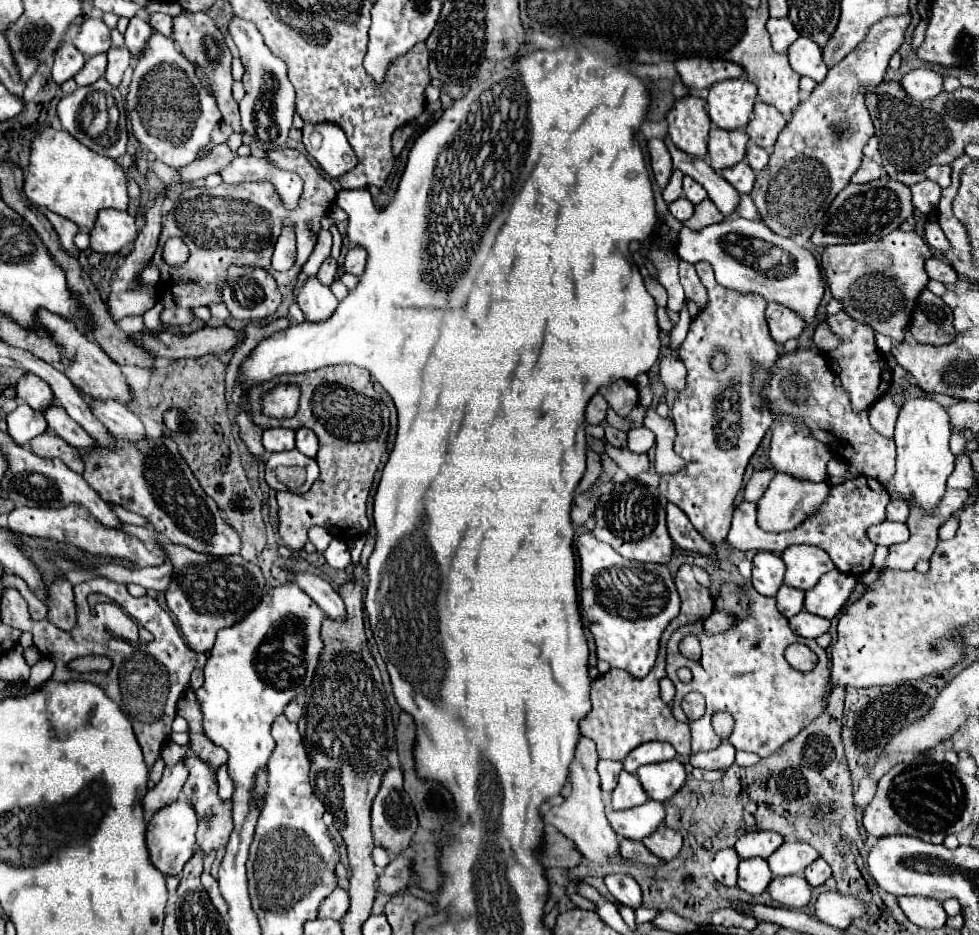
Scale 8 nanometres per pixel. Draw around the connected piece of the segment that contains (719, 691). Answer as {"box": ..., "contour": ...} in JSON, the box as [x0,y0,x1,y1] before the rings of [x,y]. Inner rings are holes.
{"box":[666,584,830,758],"contour":[[[724,584],[714,608],[734,612],[738,616],[738,624],[732,630],[716,636],[706,636],[702,624],[688,624],[686,628],[680,628],[676,634],[672,634],[668,642],[666,672],[676,686],[672,712],[676,720],[688,722],[680,704],[688,692],[700,692],[706,698],[706,712],[702,718],[688,722],[692,730],[692,754],[710,752],[722,744],[722,738],[714,732],[712,716],[716,712],[728,712],[734,718],[734,728],[728,736],[728,742],[736,750],[754,752],[760,758],[766,758],[826,710],[830,696],[830,670],[826,652],[816,644],[816,640],[810,640],[808,648],[818,654],[814,672],[794,670],[784,660],[784,650],[794,642],[802,642],[802,638],[790,630],[788,620],[776,610],[776,598],[760,596],[752,586],[738,588],[734,584]],[[694,632],[702,646],[700,660],[690,660],[678,650],[682,638]],[[682,666],[692,670],[692,682],[688,684],[680,682],[676,674]]]}

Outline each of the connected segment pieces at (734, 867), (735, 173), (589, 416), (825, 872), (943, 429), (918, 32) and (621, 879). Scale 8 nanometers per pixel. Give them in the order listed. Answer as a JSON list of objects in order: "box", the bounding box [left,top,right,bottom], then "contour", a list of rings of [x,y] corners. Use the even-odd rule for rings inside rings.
[{"box":[712,848,740,886],"contour":[[[734,848],[720,850],[712,860],[712,874],[724,886],[736,886],[738,880],[738,864],[740,858]]]},{"box":[722,160,756,194],"contour":[[[742,160],[740,164],[722,170],[722,176],[740,192],[740,194],[750,194],[752,186],[754,186],[754,178],[756,174],[752,172],[752,168],[748,168],[748,162]]]},{"box":[586,394,608,424],"contour":[[[594,394],[592,400],[586,406],[586,422],[600,424],[604,420],[604,416],[606,416],[606,408],[608,408],[606,400],[600,394]]]},{"box":[804,858,832,886],"contour":[[[816,858],[816,862],[812,862],[804,870],[804,874],[806,874],[806,880],[808,880],[810,886],[820,886],[820,884],[824,884],[832,876],[828,862],[824,862],[822,858]]]},{"box":[890,398,954,514],"contour":[[[914,398],[900,408],[894,442],[898,448],[896,474],[890,486],[910,504],[926,514],[936,514],[936,508],[946,492],[946,478],[954,470],[954,454],[948,448],[950,440],[950,420],[946,408],[928,398]]]},{"box":[912,18,928,50],"contour":[[[922,18],[920,22],[918,22],[918,26],[914,28],[914,32],[912,32],[912,50],[918,50],[920,46],[922,46],[922,42],[924,42],[924,38],[926,38],[926,28],[928,28],[928,20],[926,18]]]},{"box":[604,874,642,908],"contour":[[[608,874],[604,878],[604,884],[608,886],[610,894],[622,902],[624,906],[630,908],[638,908],[642,902],[642,894],[640,894],[640,886],[636,884],[634,878],[630,876],[622,876],[622,874]]]}]

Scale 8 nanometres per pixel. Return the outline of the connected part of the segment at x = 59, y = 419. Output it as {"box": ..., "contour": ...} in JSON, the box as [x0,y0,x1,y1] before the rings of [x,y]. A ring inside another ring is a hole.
{"box":[44,406,92,448],"contour":[[[50,406],[44,412],[44,418],[48,422],[48,428],[54,430],[54,434],[60,436],[62,440],[66,440],[68,444],[72,444],[76,448],[90,448],[92,446],[92,438],[88,436],[88,432],[84,432],[84,428],[80,428],[80,424],[76,424],[68,416],[68,412],[64,412],[64,408]]]}

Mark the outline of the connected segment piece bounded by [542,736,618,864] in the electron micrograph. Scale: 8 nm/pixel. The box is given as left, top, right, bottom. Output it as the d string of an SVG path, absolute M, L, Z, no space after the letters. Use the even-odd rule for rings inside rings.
M580 736L578 744L576 744L574 760L570 764L570 776L568 776L570 794L568 794L568 798L564 798L564 802L560 806L554 806L550 814L542 816L542 820L544 820L544 824L552 824L560 834L564 834L568 840L572 840L586 858L606 864L606 862L610 862L610 856L614 856L618 852L618 846L616 846L616 834L610 828L606 814L604 814L600 778L596 776L596 764L598 764L598 756L596 756L594 740Z

